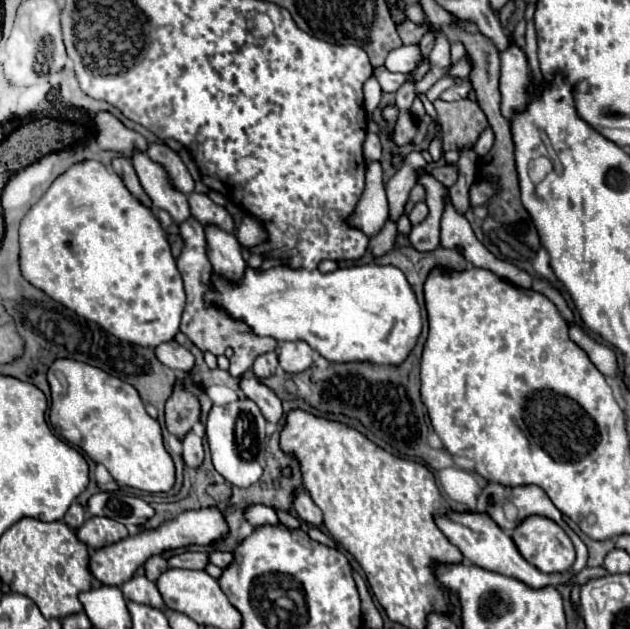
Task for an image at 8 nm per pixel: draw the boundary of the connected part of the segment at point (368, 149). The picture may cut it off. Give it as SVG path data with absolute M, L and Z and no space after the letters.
M369 132L365 142L363 142L363 158L365 158L367 164L371 164L371 162L381 158L381 142L375 138L373 132Z

